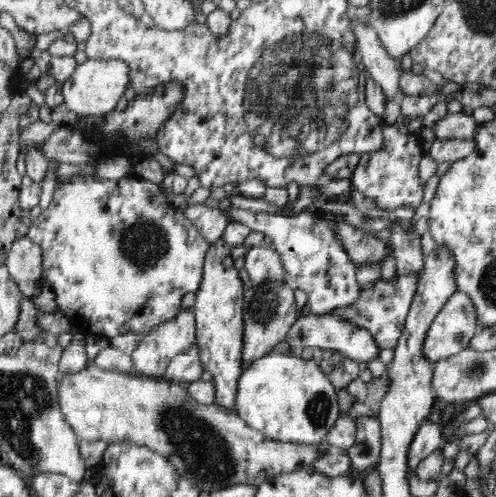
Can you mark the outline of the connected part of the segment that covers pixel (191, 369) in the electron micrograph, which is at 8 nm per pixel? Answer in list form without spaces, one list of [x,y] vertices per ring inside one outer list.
[[[195,343],[168,362],[164,377],[170,381],[191,383],[200,379],[204,371],[204,363],[199,359],[199,347]]]

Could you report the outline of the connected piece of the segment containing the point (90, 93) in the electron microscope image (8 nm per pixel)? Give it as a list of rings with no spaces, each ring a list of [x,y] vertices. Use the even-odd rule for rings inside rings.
[[[89,58],[76,65],[72,76],[63,82],[62,96],[66,106],[80,117],[105,115],[116,108],[131,82],[129,66],[118,58]]]

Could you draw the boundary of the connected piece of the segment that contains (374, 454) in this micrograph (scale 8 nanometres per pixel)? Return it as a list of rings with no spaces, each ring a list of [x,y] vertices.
[[[362,415],[355,418],[356,440],[346,453],[351,466],[361,474],[370,469],[380,458],[381,426],[378,417]]]

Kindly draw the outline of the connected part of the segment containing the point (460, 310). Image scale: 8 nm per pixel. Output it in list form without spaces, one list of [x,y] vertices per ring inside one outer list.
[[[454,291],[428,329],[421,353],[430,362],[436,363],[469,349],[478,332],[473,300],[465,292]]]

